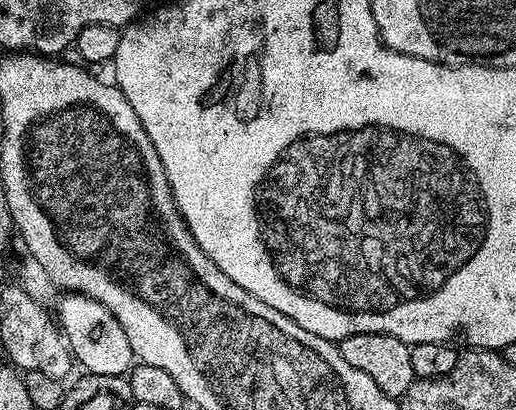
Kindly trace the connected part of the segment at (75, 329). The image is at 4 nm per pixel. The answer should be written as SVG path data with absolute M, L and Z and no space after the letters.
M67 293L59 301L59 317L57 324L67 342L71 356L79 361L88 373L97 375L124 376L132 368L133 358L129 339L125 339L125 331L121 331L121 323L111 317L111 313L102 305L80 293Z

